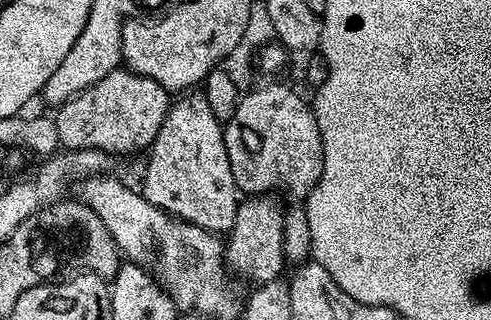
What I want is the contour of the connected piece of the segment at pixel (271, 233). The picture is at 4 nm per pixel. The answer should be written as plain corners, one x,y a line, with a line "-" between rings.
274,194
253,195
244,198
237,209
237,221
233,221
233,229
225,239
225,251
230,262
243,270
243,275
247,279
252,279
252,284
268,283
280,278
284,274
285,260
283,258
283,216
285,207
275,200

